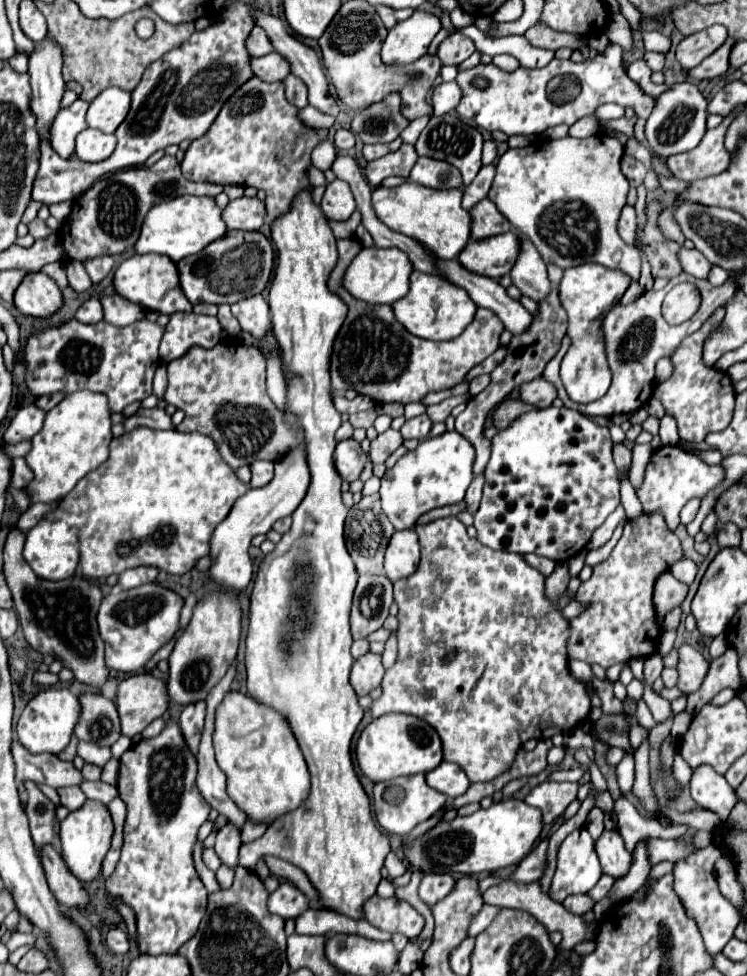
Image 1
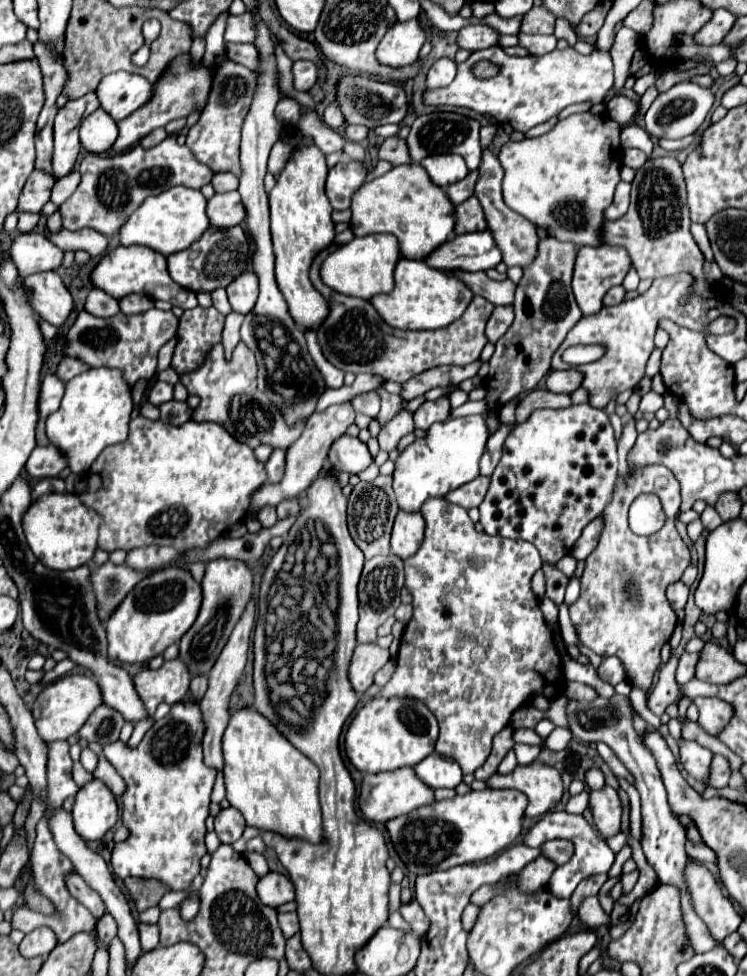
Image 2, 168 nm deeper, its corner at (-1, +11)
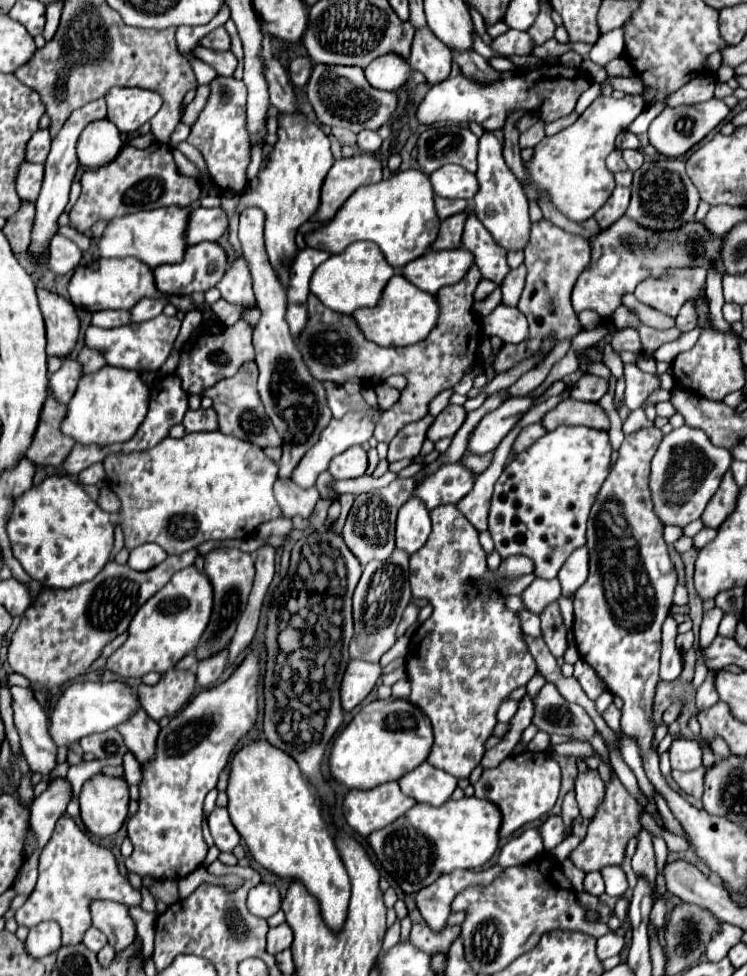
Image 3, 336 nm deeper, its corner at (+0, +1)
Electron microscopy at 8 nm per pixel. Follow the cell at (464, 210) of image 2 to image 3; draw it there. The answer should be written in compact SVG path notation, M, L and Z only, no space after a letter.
M457 213L449 219L441 221L439 235L433 241L431 249L441 251L441 249L459 249L461 247L461 235L463 235L463 225L465 225L465 213Z

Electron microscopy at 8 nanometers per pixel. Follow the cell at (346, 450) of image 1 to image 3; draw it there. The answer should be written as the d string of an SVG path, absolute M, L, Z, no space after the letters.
M363 447L347 449L345 453L337 455L329 465L329 473L333 475L333 479L361 477L365 469L367 469L367 453Z

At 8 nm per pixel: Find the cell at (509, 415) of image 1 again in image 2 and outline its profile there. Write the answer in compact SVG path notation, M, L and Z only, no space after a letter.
M534 389L526 393L518 405L516 405L516 421L522 423L534 409L544 409L544 407L568 407L570 397L568 395L558 395L550 393L548 389Z

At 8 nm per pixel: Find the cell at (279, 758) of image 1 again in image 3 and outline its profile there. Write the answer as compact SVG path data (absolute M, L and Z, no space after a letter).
M253 741L231 759L227 795L229 817L251 857L279 879L299 881L317 899L325 925L339 933L347 917L351 883L335 839L315 805L297 761L267 741Z

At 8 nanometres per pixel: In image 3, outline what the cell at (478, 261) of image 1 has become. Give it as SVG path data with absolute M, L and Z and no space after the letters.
M461 247L451 251L425 251L421 257L401 267L399 273L415 287L435 295L441 287L453 285L465 277L471 265L473 255Z

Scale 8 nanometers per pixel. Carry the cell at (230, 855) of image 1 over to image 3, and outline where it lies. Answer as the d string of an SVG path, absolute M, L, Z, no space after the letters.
M215 807L211 811L209 829L211 829L211 835L213 835L219 851L233 851L241 841L237 829L229 821L229 813L227 813L225 807Z

